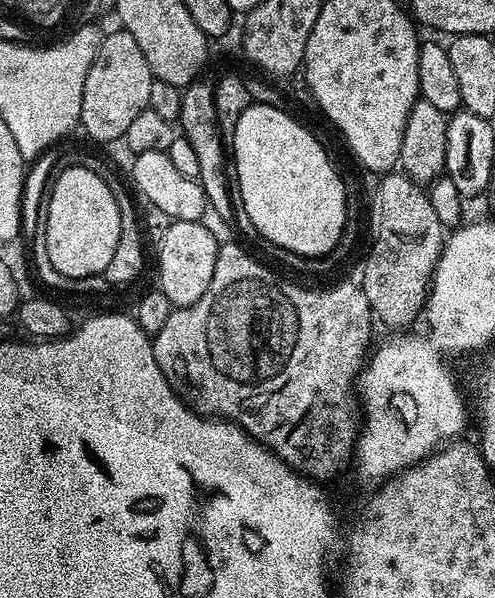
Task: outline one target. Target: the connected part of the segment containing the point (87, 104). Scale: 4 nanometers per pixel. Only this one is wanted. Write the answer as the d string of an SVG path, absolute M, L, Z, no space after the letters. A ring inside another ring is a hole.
M122 30L111 32L108 36L106 33L99 41L99 49L89 66L81 94L79 124L87 131L88 138L102 146L111 141L122 141L133 118L148 107L152 79L149 62L145 62L145 54L141 54L141 46L137 46L133 34Z

